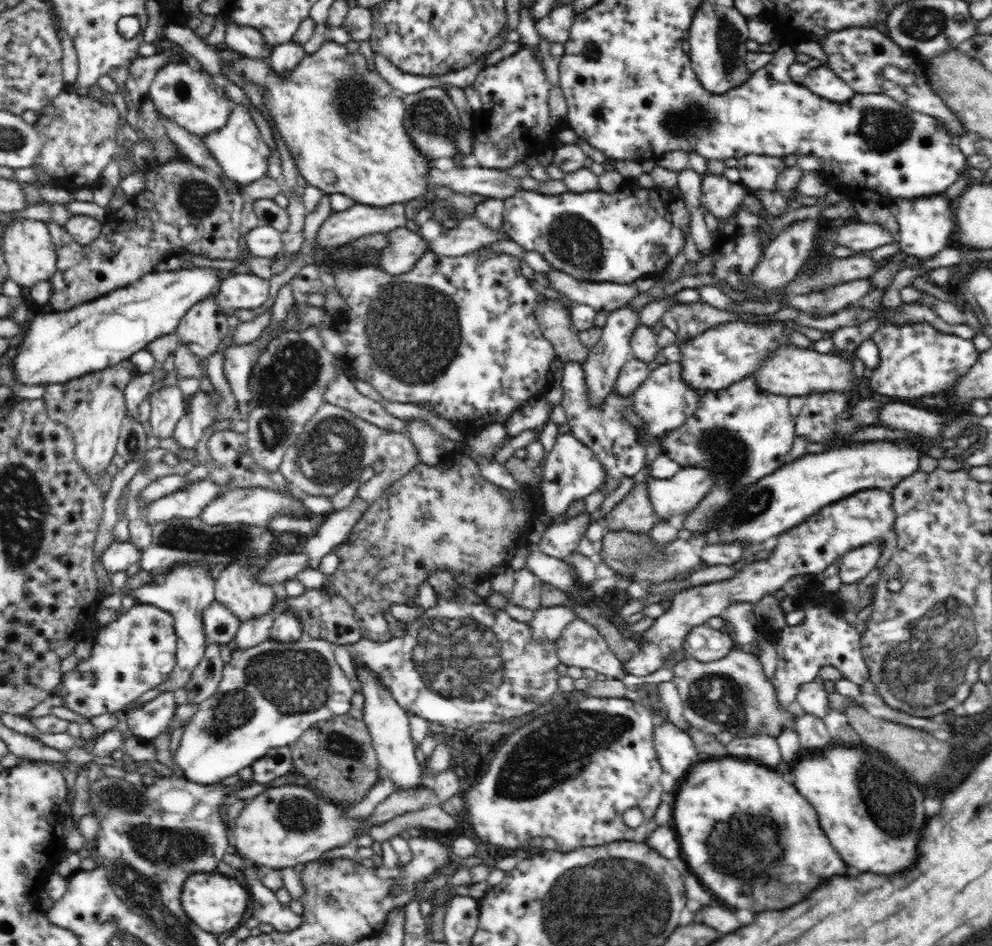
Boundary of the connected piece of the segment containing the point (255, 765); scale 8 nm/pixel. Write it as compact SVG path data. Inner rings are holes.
M289 746L268 751L266 756L259 758L251 764L253 774L250 780L252 782L267 783L291 772L293 764L290 752Z

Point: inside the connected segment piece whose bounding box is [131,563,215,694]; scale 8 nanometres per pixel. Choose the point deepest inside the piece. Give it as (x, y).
(185, 591)

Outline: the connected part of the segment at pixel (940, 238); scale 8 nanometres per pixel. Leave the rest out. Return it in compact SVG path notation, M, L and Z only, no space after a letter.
M944 193L930 198L896 199L889 209L899 224L898 243L902 257L918 256L920 262L934 257L946 247L948 236L957 226L954 218L954 206Z

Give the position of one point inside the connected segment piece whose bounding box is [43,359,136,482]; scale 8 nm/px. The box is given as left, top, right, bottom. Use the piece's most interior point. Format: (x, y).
(93, 406)

